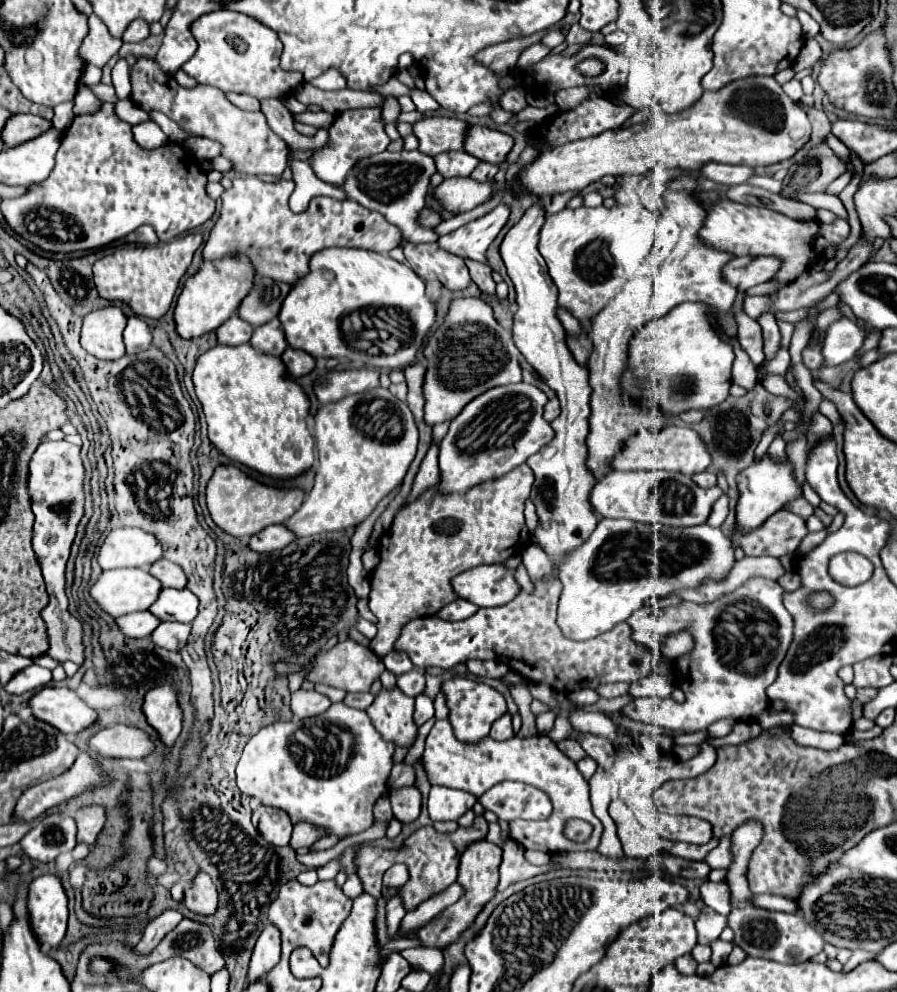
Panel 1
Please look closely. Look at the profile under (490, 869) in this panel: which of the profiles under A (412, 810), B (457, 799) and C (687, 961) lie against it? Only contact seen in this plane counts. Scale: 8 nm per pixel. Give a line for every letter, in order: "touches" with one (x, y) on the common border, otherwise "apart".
A: apart
B: apart
C: apart

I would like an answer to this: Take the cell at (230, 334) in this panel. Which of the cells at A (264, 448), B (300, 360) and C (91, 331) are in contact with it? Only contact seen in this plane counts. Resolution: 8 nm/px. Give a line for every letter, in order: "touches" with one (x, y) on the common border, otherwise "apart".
A: touches (232, 345)
B: apart
C: apart

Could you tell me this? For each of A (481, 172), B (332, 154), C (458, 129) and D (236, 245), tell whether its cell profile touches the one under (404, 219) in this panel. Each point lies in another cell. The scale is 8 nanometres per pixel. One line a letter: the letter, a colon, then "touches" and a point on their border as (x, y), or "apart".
A: apart
B: touches (357, 162)
C: touches (425, 153)
D: touches (378, 212)

